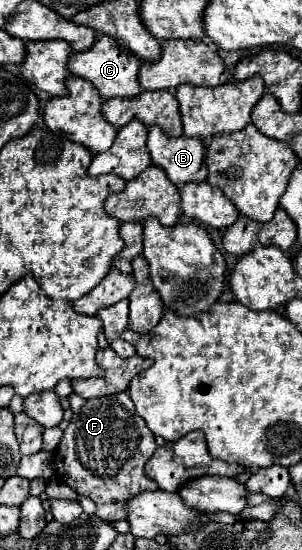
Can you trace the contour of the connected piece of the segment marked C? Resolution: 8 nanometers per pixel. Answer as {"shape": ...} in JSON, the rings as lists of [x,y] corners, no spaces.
{"shape":[[[103,34],[103,36],[97,36],[95,44],[87,50],[87,52],[73,52],[69,56],[69,62],[67,62],[67,70],[87,82],[91,82],[101,98],[115,98],[115,96],[121,96],[121,98],[133,98],[137,94],[141,94],[141,86],[139,86],[139,80],[137,80],[137,72],[139,72],[139,58],[133,56],[133,52],[129,52],[127,48],[123,48],[117,40],[113,40],[111,36]]]}

